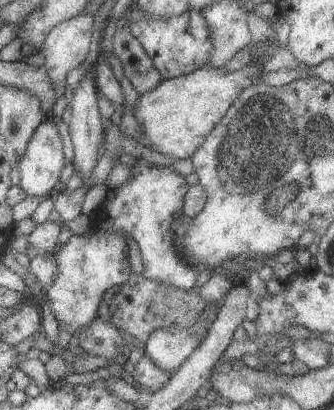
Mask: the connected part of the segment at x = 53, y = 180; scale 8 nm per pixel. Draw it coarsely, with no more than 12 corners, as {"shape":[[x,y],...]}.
{"shape":[[56,123],[37,127],[18,162],[28,196],[44,199],[65,162]]}

